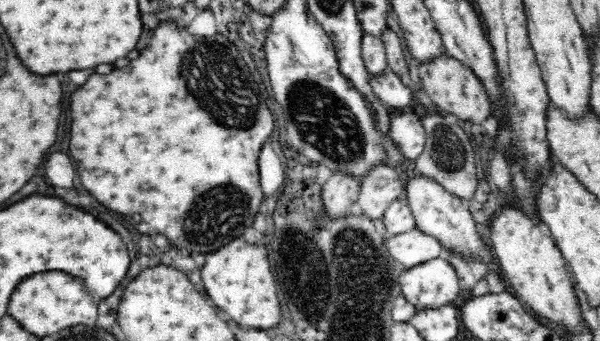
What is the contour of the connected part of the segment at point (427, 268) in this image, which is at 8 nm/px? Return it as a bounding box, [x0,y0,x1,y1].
[399,257,460,310]

